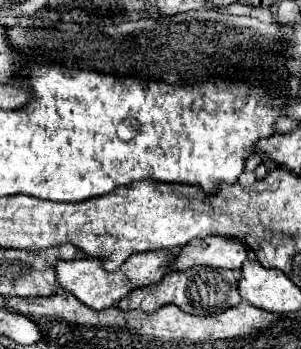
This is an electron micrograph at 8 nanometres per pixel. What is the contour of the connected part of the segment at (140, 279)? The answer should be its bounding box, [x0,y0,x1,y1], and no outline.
[54,250,172,310]

